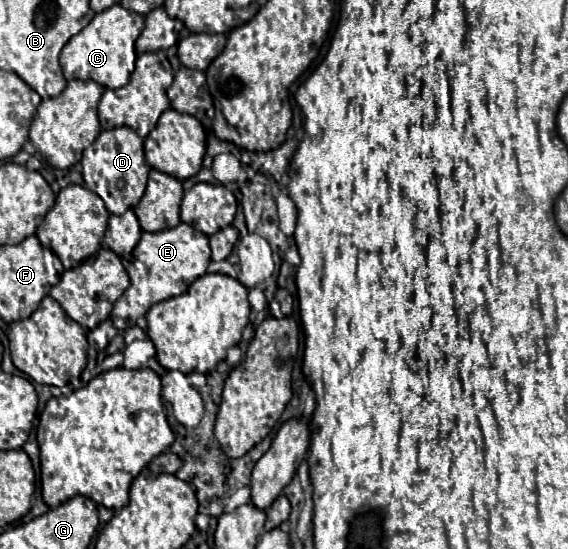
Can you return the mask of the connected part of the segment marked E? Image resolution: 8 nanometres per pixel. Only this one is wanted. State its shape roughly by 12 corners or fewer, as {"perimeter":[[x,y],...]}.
{"perimeter":[[184,222],[144,232],[122,264],[130,286],[110,320],[136,326],[210,264],[208,238]]}

